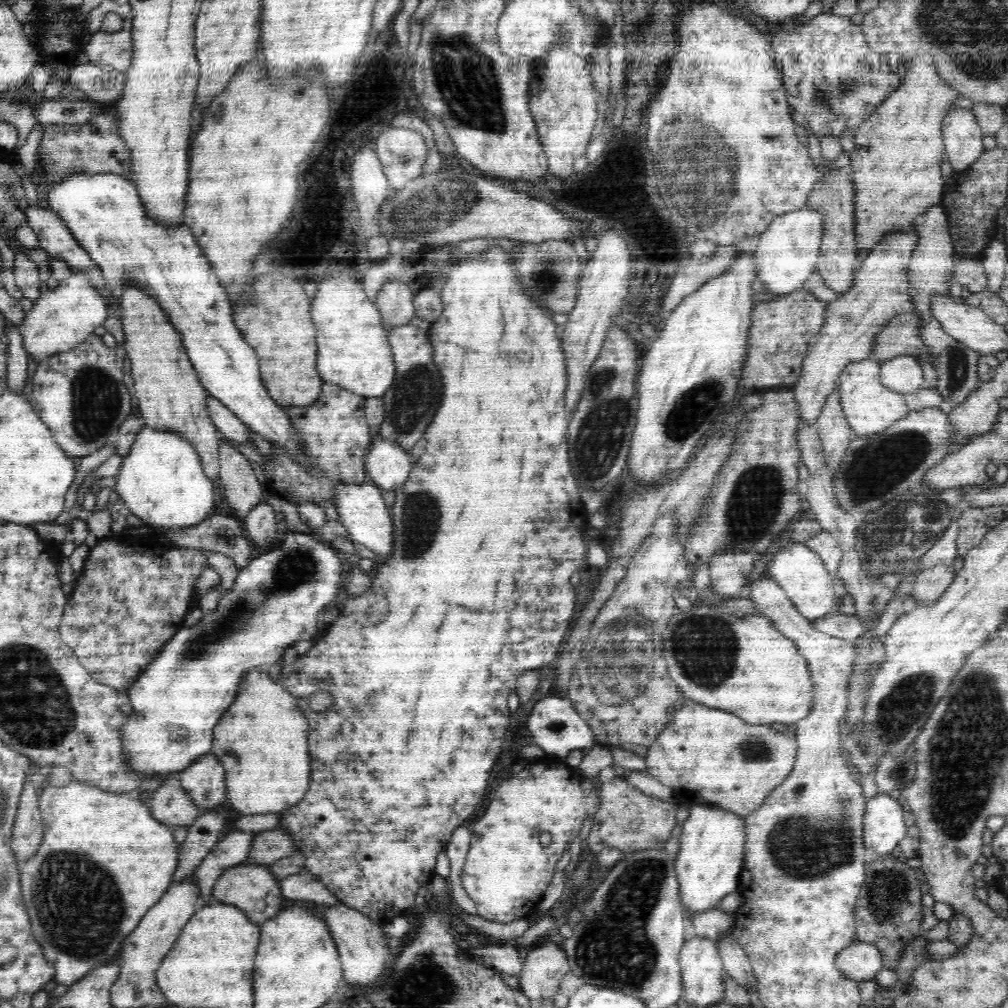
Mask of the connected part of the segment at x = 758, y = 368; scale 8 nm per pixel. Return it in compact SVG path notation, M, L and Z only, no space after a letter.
M804 288L769 302L757 302L749 328L741 384L748 389L792 388L800 378L810 339L822 328L827 304Z

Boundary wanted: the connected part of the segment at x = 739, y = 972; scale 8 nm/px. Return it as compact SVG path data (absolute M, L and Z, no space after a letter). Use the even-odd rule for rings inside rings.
M731 934L722 936L716 942L716 946L725 966L725 972L736 982L741 983L743 987L756 991L756 977L752 971L751 961L744 949L733 939L733 936Z

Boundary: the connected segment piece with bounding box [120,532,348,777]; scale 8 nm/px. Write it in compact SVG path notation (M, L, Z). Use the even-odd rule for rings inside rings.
M290 532L288 535L283 536L283 541L277 548L252 559L239 571L234 586L230 588L228 594L224 594L221 597L215 611L212 614L206 614L196 626L180 627L179 631L166 643L166 646L160 650L160 654L144 667L144 670L136 677L136 680L126 689L133 713L126 716L126 722L124 722L124 726L120 729L120 734L123 742L123 753L127 758L129 768L135 770L136 774L143 774L143 776L146 776L146 774L150 777L166 776L166 774L173 776L186 770L192 762L200 759L200 756L210 753L213 743L213 730L216 728L216 724L219 724L220 718L222 718L226 709L236 698L236 690L238 690L238 684L242 680L242 674L246 670L250 670L252 666L274 664L284 654L284 650L288 646L294 646L294 642L312 640L316 636L318 612L324 610L324 604L330 604L334 600L336 592L342 586L342 574L347 574L347 570L348 564L338 558L337 551L331 544L309 533Z

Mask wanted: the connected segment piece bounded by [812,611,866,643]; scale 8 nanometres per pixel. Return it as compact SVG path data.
M836 611L812 622L812 624L819 632L830 634L851 643L862 637L866 630L860 619L855 615L844 615Z

